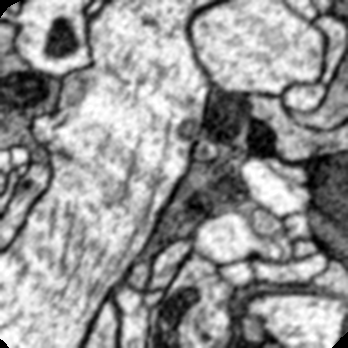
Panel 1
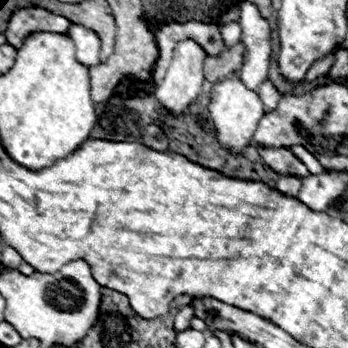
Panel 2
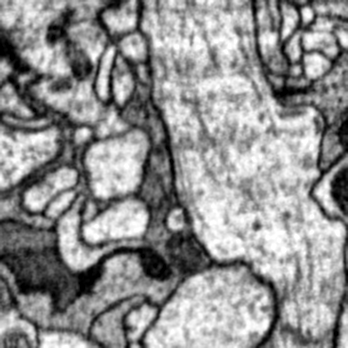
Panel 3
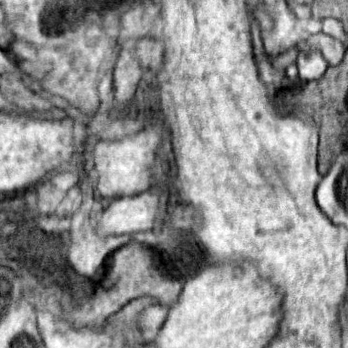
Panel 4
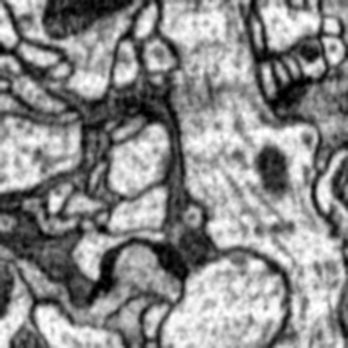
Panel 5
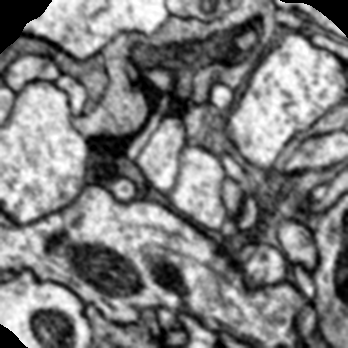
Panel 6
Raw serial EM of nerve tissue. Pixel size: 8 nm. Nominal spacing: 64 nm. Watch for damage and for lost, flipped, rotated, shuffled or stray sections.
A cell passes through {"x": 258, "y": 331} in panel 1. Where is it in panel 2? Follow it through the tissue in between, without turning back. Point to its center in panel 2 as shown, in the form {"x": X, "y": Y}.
{"x": 320, "y": 66}

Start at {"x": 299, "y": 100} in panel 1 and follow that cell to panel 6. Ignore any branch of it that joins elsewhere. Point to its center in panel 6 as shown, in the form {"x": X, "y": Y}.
{"x": 76, "y": 94}

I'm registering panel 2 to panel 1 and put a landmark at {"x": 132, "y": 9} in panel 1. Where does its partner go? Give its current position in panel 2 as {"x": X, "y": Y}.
{"x": 31, "y": 227}

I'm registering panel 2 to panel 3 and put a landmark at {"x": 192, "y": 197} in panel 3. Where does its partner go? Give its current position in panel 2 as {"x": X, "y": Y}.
{"x": 160, "y": 168}

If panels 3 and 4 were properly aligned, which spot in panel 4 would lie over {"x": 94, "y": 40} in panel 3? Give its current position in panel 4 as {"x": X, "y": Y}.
{"x": 94, "y": 41}

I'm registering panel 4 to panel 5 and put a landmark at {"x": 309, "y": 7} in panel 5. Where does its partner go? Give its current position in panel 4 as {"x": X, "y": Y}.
{"x": 308, "y": 8}

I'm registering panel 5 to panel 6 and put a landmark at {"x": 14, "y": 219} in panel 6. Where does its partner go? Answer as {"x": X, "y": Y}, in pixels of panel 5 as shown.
{"x": 294, "y": 281}

